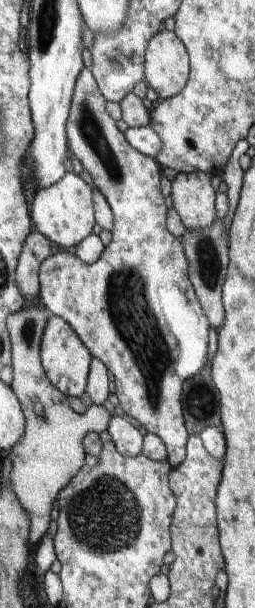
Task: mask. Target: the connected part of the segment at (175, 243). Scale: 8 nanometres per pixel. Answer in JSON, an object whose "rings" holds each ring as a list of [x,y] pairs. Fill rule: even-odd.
{"rings":[[[86,67],[82,68],[82,72],[78,75],[78,80],[75,84],[73,97],[71,100],[70,112],[66,122],[66,136],[68,137],[68,148],[72,150],[72,154],[80,160],[84,171],[88,174],[89,182],[95,189],[100,191],[100,194],[106,198],[106,202],[110,205],[113,212],[113,227],[112,227],[112,240],[108,246],[105,246],[102,256],[98,262],[94,264],[86,264],[82,262],[75,254],[70,252],[56,252],[45,258],[39,268],[39,300],[40,304],[44,305],[53,315],[62,317],[70,326],[74,329],[74,332],[78,335],[78,338],[82,340],[82,344],[90,351],[93,358],[98,358],[100,362],[104,363],[104,366],[114,376],[114,382],[116,384],[116,395],[119,400],[119,404],[122,410],[136,418],[148,433],[154,433],[159,436],[166,448],[167,448],[167,460],[172,467],[177,467],[182,464],[183,460],[186,460],[187,455],[187,428],[183,417],[183,410],[181,405],[182,385],[185,380],[191,379],[195,374],[198,374],[204,364],[206,364],[208,350],[209,350],[209,328],[208,319],[196,293],[194,287],[191,285],[188,264],[184,254],[181,239],[174,237],[166,227],[166,212],[168,204],[164,201],[165,197],[160,192],[160,180],[162,180],[162,169],[155,161],[155,158],[147,157],[145,154],[138,152],[135,148],[132,148],[124,133],[116,127],[116,121],[108,115],[105,109],[106,100],[99,91],[96,79],[90,70]]]}

